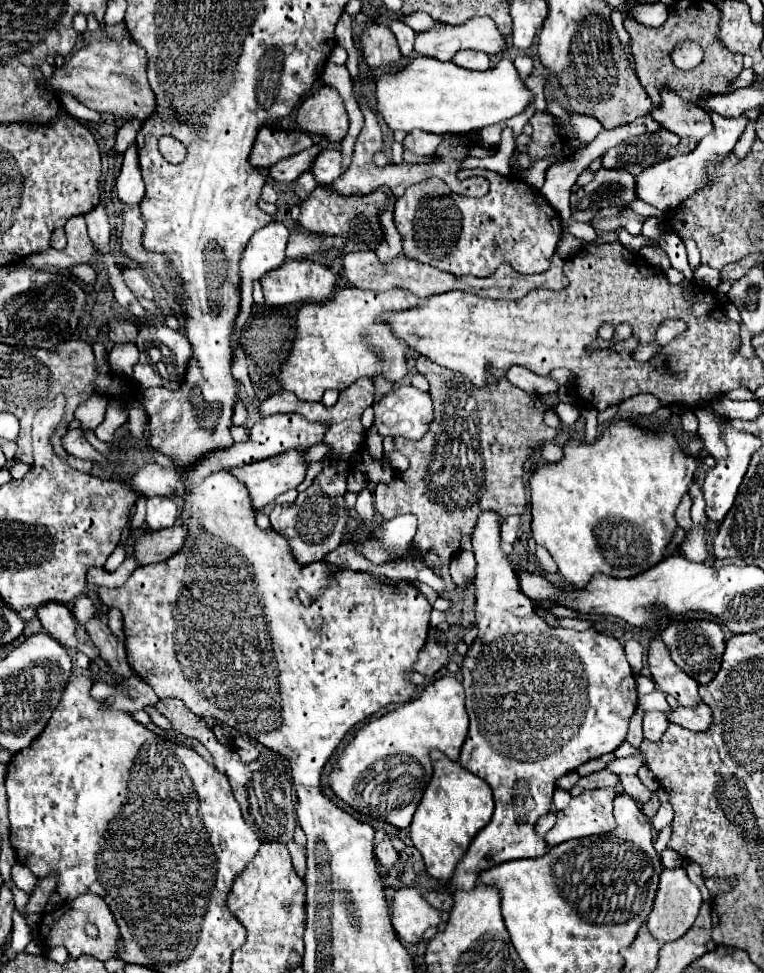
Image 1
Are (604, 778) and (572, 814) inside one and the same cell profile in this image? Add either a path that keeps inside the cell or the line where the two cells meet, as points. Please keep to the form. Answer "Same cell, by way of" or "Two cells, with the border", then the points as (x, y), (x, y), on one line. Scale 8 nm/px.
Two cells, with the border (572, 797), (579, 796), (581, 793), (584, 793), (588, 790), (615, 788)

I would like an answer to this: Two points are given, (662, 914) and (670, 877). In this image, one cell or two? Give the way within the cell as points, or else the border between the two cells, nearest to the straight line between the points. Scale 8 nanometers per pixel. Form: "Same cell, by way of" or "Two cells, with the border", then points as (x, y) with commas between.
Same cell, by way of (672, 897)

